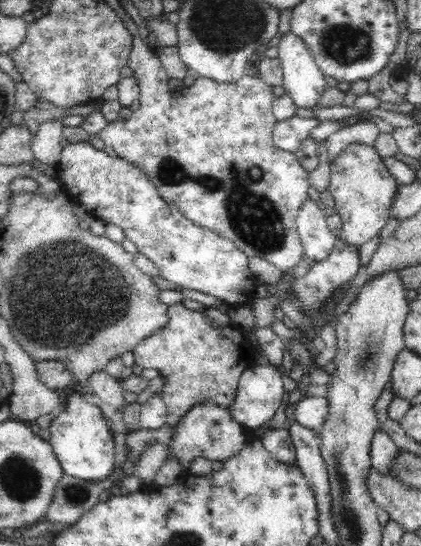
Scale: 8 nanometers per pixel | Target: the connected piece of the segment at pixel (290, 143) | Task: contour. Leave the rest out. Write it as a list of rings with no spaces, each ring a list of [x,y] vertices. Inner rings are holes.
[[[299,115],[279,121],[275,125],[275,129],[271,131],[271,139],[275,141],[275,147],[287,151],[287,153],[295,153],[297,147],[301,145],[303,139],[309,137],[309,131],[315,129],[319,125],[319,121],[315,119],[303,119]]]

